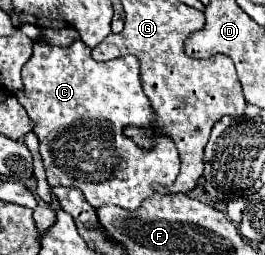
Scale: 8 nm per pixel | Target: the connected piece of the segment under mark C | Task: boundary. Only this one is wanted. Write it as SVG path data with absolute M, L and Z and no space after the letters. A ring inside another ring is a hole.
M73 41L67 47L35 43L31 59L23 65L23 83L25 83L25 91L17 95L17 101L27 109L29 117L35 121L35 135L39 137L41 143L39 151L51 187L55 185L77 187L95 209L105 203L111 203L133 211L141 207L141 203L151 193L155 193L151 189L153 183L163 183L163 185L175 183L181 161L169 137L157 133L153 137L155 149L143 151L133 143L133 139L123 135L123 129L129 125L147 127L153 123L153 109L139 81L137 57L125 55L119 59L97 63L91 57L91 49L85 47L81 41Z

